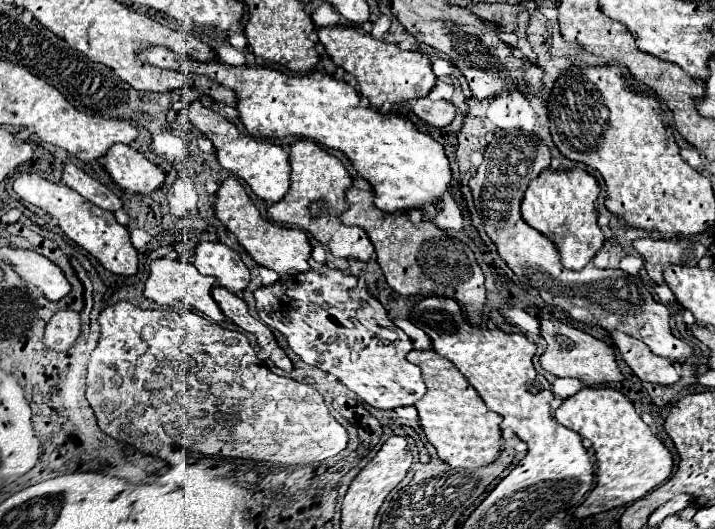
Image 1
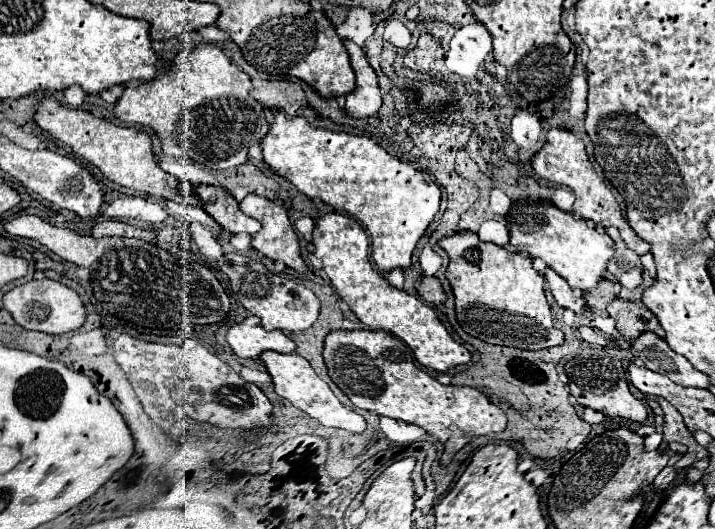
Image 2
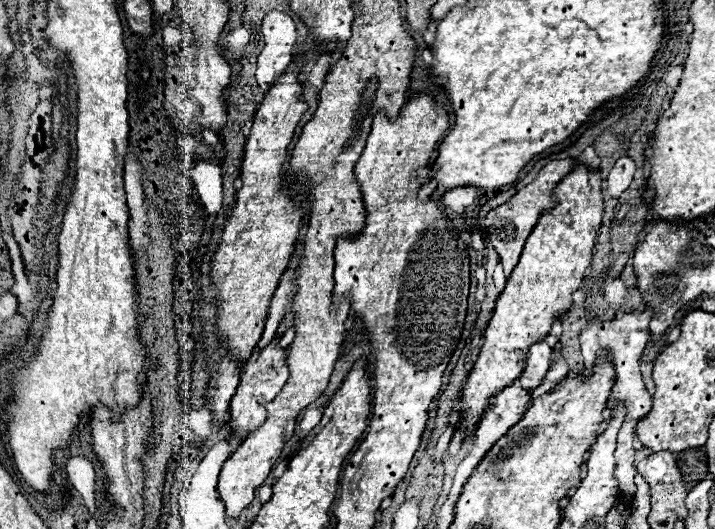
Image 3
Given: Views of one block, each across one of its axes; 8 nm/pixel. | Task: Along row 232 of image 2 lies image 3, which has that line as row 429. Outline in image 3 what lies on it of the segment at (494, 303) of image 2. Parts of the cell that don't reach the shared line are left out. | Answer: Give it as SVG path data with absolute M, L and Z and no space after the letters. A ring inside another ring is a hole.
M576 166L556 186L556 208L544 212L526 240L520 262L508 276L506 288L498 296L494 316L484 332L484 344L478 360L466 378L458 398L456 430L472 434L482 420L490 398L512 386L526 368L528 348L550 334L556 318L562 318L572 306L572 294L584 280L584 270L590 266L594 240L604 214L600 174L586 166Z

